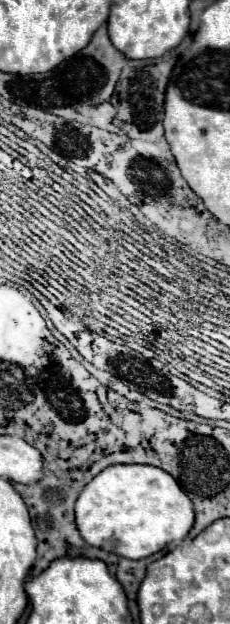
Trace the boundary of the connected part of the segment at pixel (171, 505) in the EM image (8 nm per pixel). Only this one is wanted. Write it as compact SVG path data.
M145 464L105 468L83 488L75 504L75 524L85 542L129 560L147 558L163 550L169 542L183 540L193 522L193 504L173 476Z

